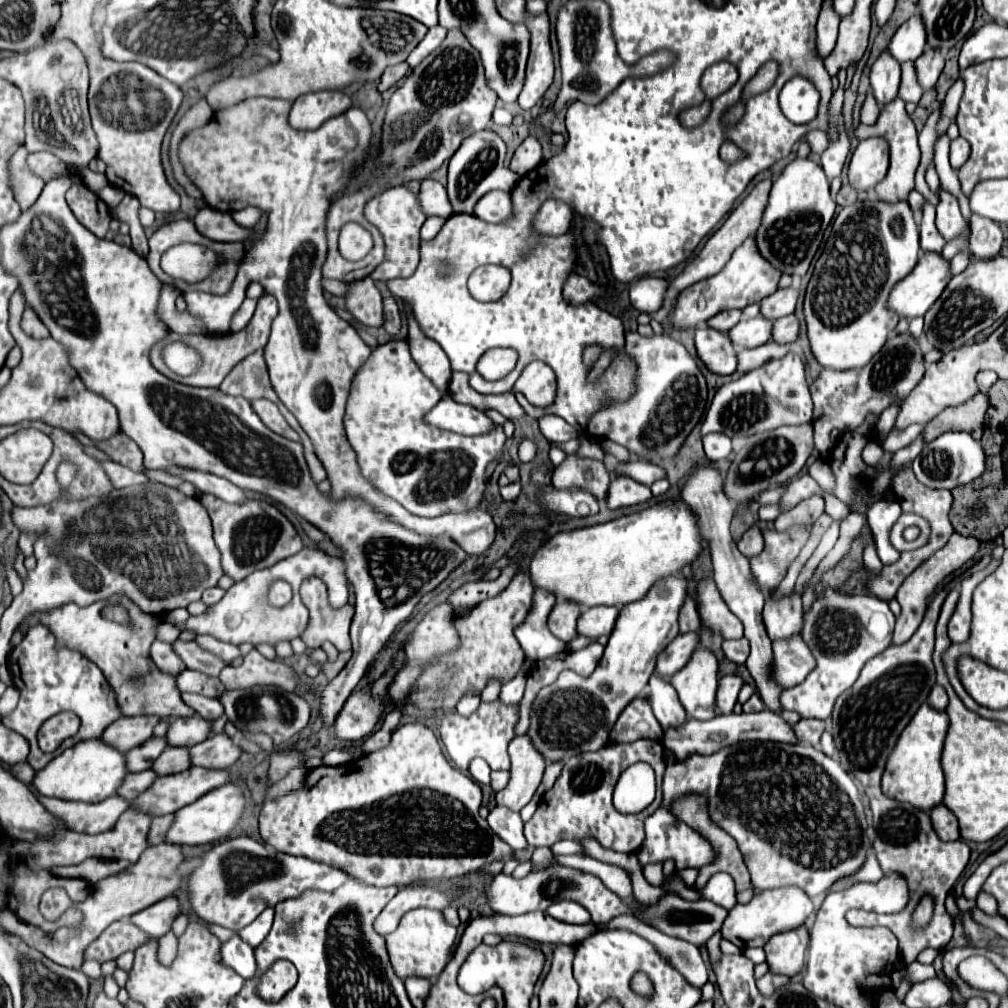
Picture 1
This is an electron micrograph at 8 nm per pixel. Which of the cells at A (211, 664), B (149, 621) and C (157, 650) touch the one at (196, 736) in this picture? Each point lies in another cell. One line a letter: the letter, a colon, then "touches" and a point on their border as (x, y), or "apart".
A: apart
B: touches (181, 716)
C: apart

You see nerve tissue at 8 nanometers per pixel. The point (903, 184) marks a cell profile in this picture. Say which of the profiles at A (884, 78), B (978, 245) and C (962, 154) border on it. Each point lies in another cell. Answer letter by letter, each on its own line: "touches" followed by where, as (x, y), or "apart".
A: touches (889, 102)
B: apart
C: apart

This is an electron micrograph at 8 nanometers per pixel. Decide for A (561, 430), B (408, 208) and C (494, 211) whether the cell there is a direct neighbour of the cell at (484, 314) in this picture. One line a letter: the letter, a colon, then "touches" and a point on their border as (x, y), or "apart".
A: touches (562, 420)
B: touches (415, 268)
C: touches (501, 222)

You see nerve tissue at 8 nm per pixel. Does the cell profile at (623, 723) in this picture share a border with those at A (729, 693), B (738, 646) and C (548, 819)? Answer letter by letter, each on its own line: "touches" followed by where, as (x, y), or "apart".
A: apart
B: apart
C: touches (635, 740)

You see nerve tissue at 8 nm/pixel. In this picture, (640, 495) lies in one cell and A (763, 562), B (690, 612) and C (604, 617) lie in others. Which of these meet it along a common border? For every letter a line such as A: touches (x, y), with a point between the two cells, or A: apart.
A: apart
B: apart
C: apart

